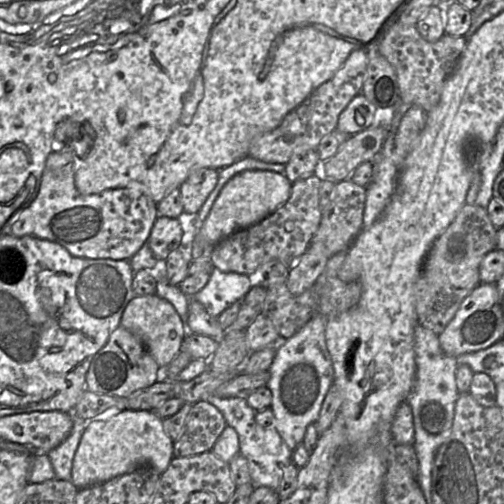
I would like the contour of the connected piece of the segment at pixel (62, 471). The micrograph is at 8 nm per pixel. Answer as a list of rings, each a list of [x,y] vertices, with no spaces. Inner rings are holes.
[[[73,415],[73,426],[68,437],[47,453],[55,473],[55,479],[71,480],[73,457],[86,428],[86,423],[87,421],[84,419]]]

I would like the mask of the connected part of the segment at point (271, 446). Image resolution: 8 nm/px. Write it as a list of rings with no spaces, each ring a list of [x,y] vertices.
[[[210,395],[206,400],[217,408],[223,415],[227,426],[235,429],[239,437],[240,453],[247,459],[252,484],[254,487],[269,487],[279,489],[284,469],[292,463],[293,451],[274,429],[264,429],[255,420],[256,411],[252,409],[244,398],[220,398]]]

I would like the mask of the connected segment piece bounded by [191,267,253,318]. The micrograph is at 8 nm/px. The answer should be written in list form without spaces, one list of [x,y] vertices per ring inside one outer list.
[[[213,269],[205,287],[193,297],[209,315],[219,315],[236,301],[242,300],[253,286],[248,275]]]

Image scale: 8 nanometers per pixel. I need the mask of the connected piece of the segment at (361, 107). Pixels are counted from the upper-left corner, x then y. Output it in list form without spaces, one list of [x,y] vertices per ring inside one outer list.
[[[363,94],[356,95],[340,113],[336,130],[357,134],[368,129],[373,120],[377,107]]]

